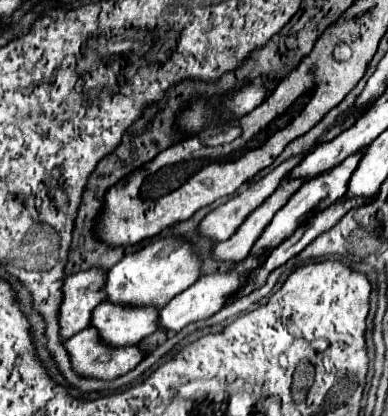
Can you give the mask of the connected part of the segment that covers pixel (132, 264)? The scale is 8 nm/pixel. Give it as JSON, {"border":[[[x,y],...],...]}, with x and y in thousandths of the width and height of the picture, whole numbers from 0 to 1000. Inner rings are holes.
{"border":[[[423,572],[397,577],[376,596],[320,615],[294,644],[284,644],[268,683],[273,726],[309,736],[351,736],[351,740],[418,740],[454,707],[479,697],[510,673],[515,635],[495,611],[485,582],[464,572]]]}

